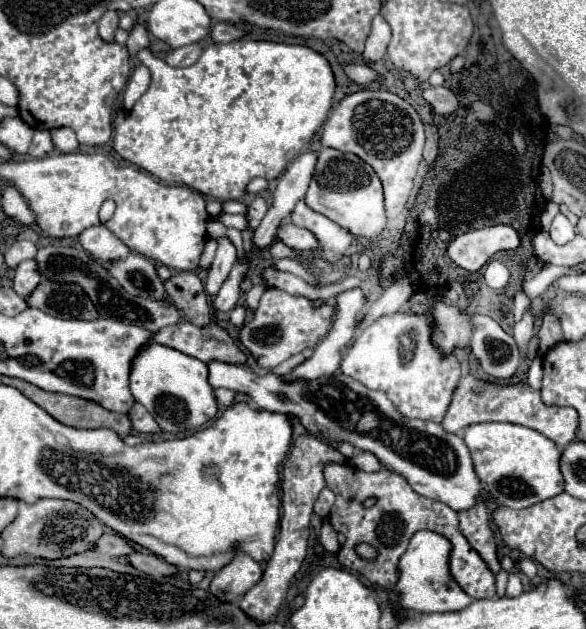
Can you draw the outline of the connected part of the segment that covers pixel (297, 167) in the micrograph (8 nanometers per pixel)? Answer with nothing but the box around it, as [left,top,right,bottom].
[253,151,317,251]

